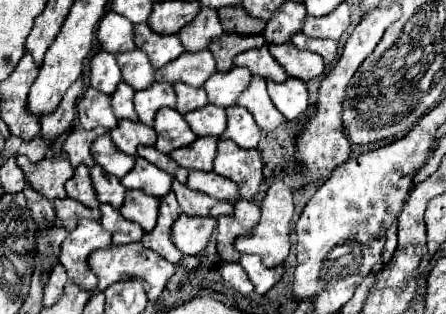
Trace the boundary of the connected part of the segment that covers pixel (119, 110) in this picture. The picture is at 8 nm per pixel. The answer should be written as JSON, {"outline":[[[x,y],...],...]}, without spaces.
{"outline":[[[121,82],[117,86],[117,90],[113,92],[111,106],[113,106],[113,114],[119,120],[127,118],[127,120],[135,120],[137,122],[137,112],[133,108],[133,94],[135,94],[135,90],[129,84],[125,84],[125,82]]]}

